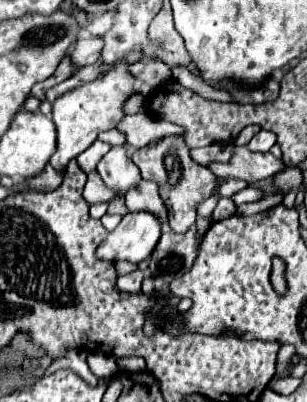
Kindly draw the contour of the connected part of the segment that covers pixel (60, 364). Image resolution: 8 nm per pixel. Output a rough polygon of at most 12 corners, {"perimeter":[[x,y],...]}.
{"perimeter":[[71,349],[64,357],[51,362],[47,374],[61,369],[73,370],[87,384],[99,380],[87,364],[88,352]]}

